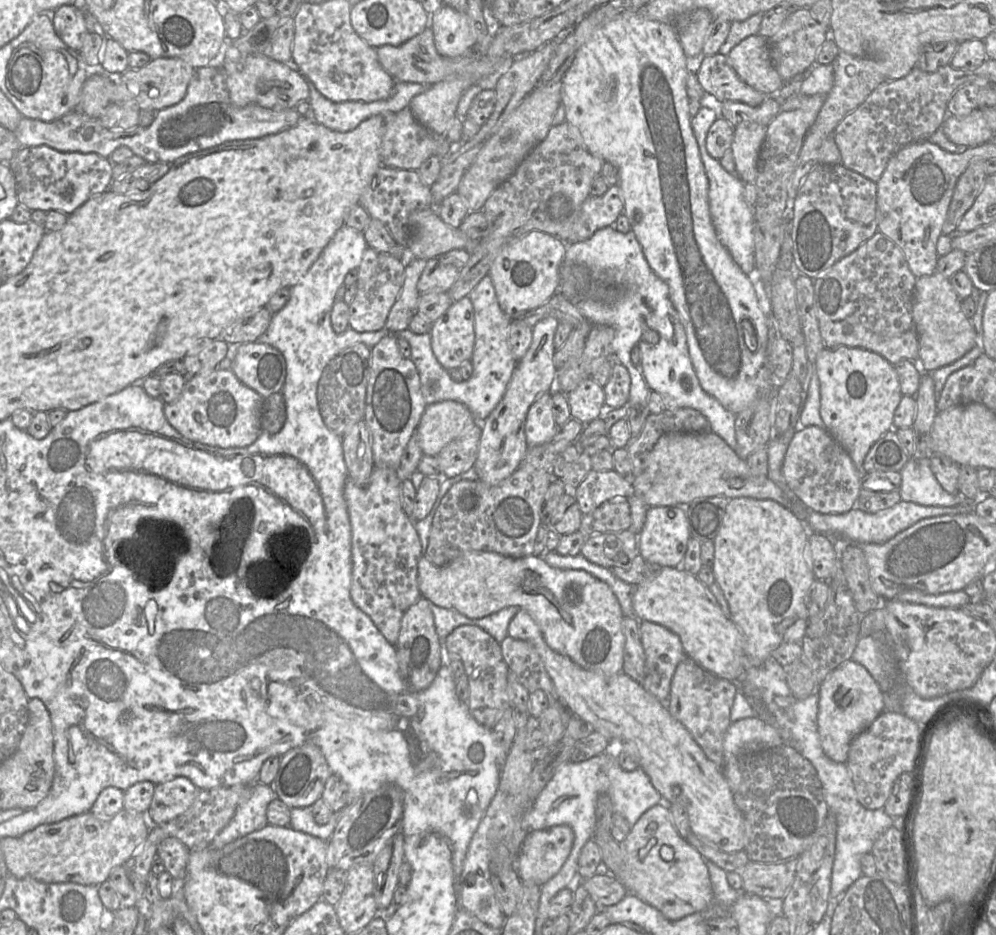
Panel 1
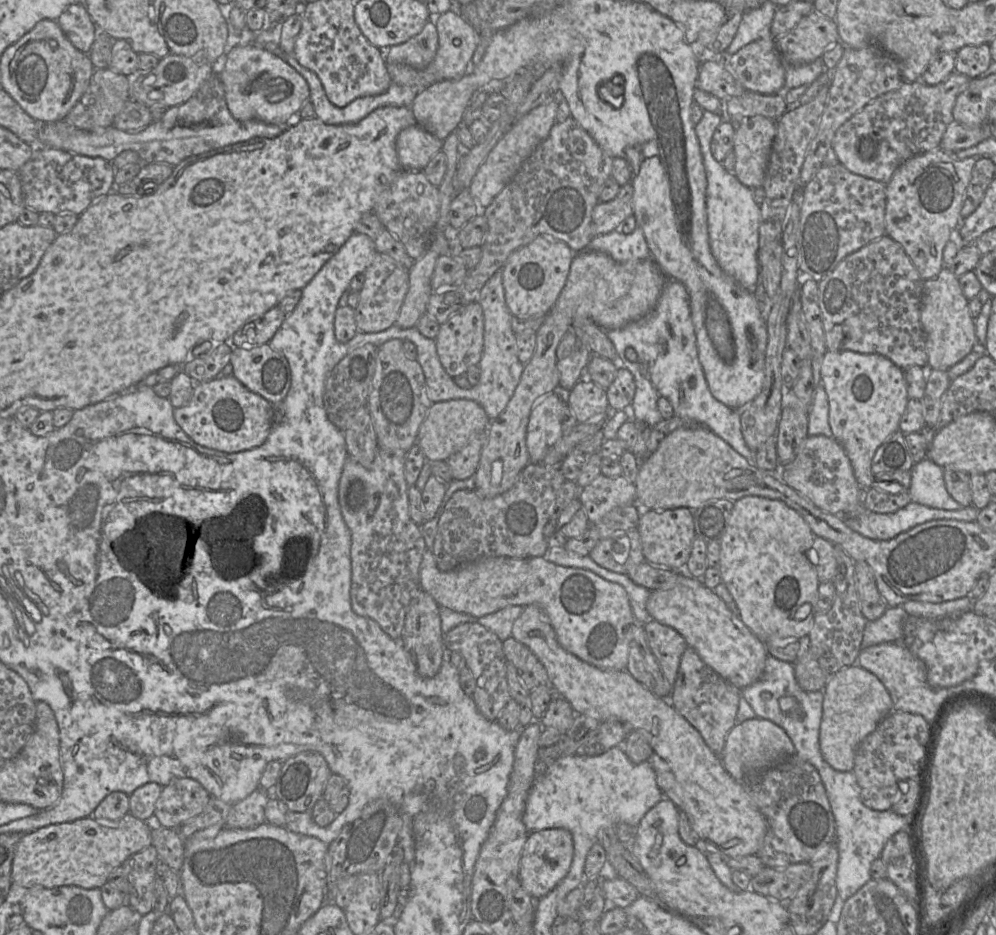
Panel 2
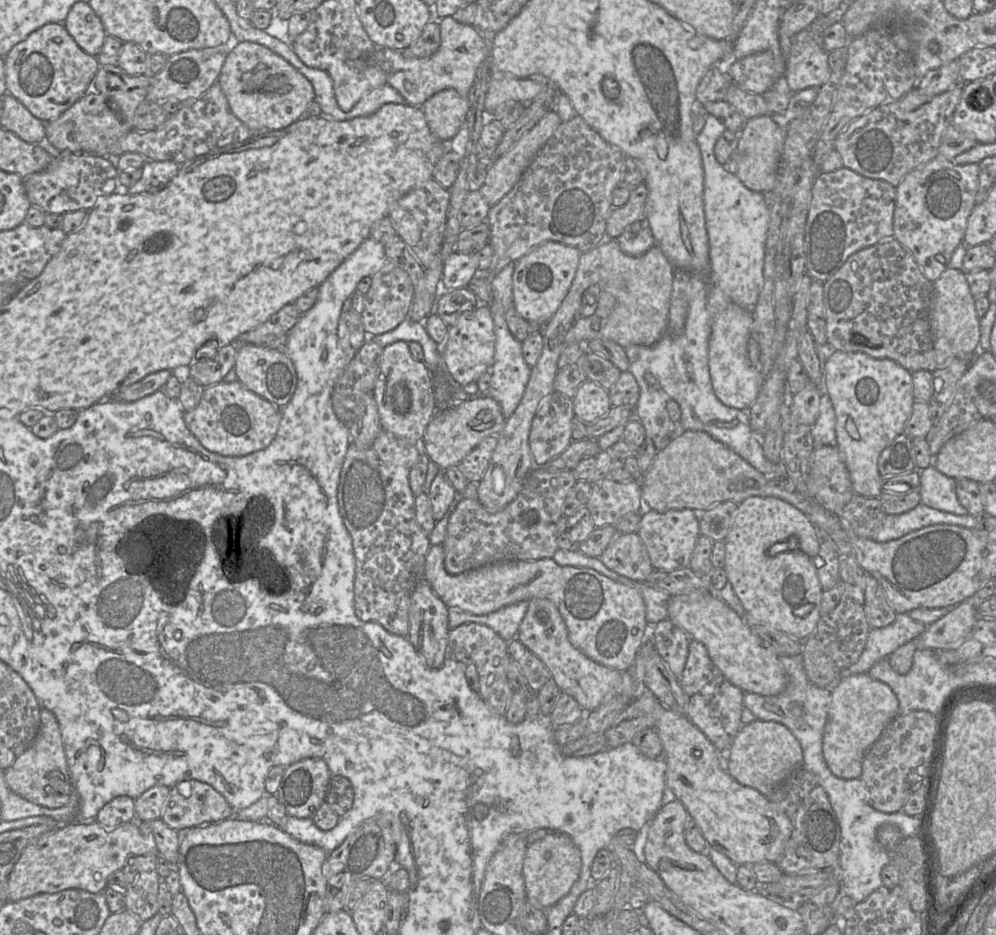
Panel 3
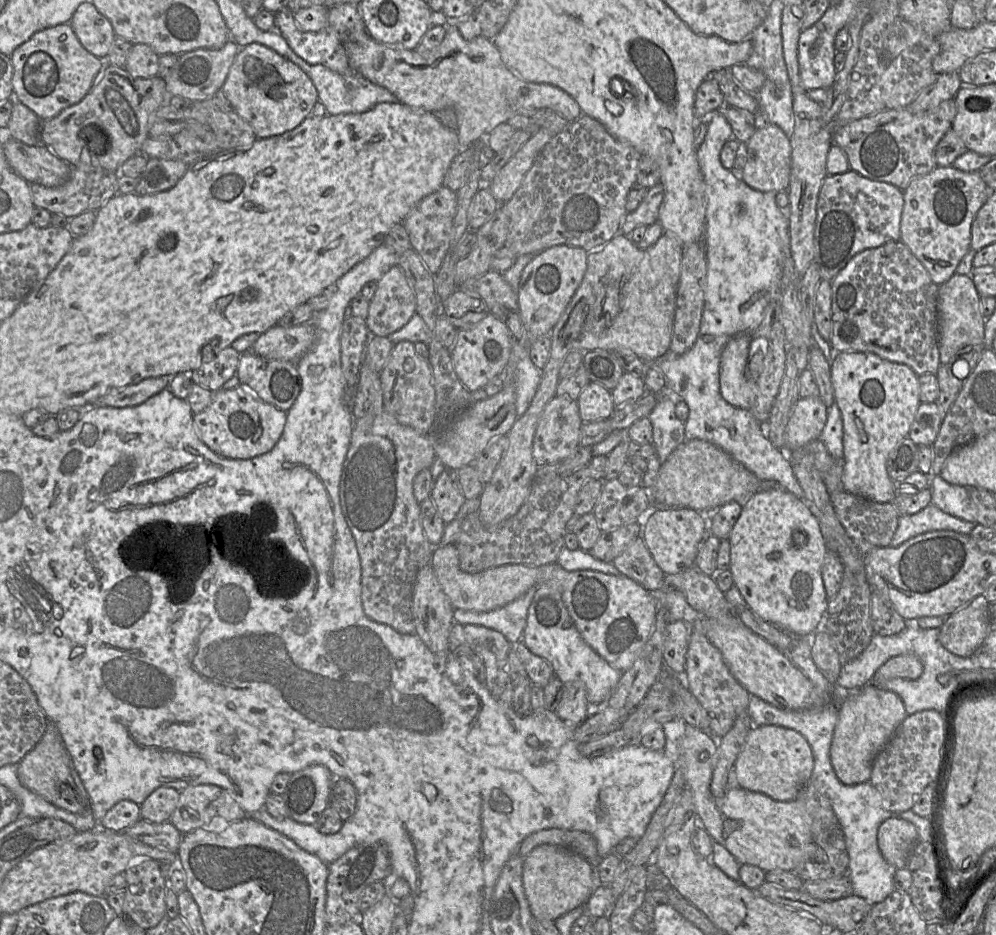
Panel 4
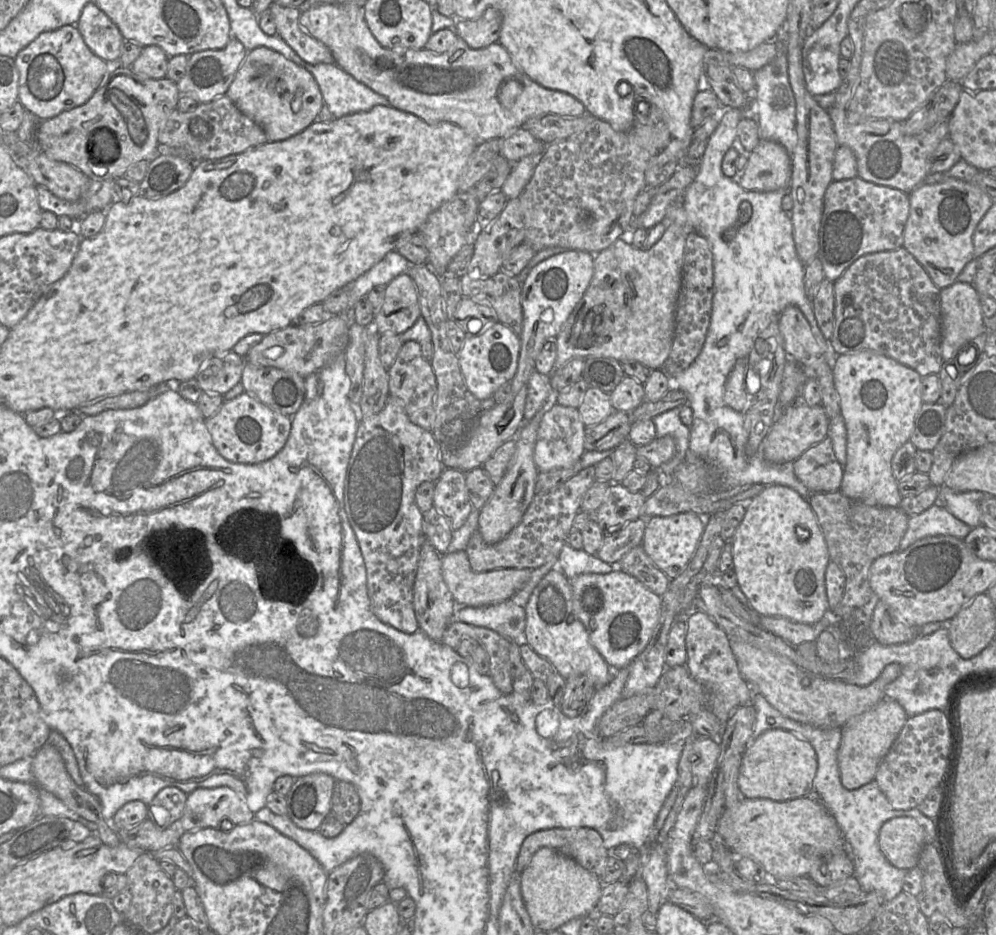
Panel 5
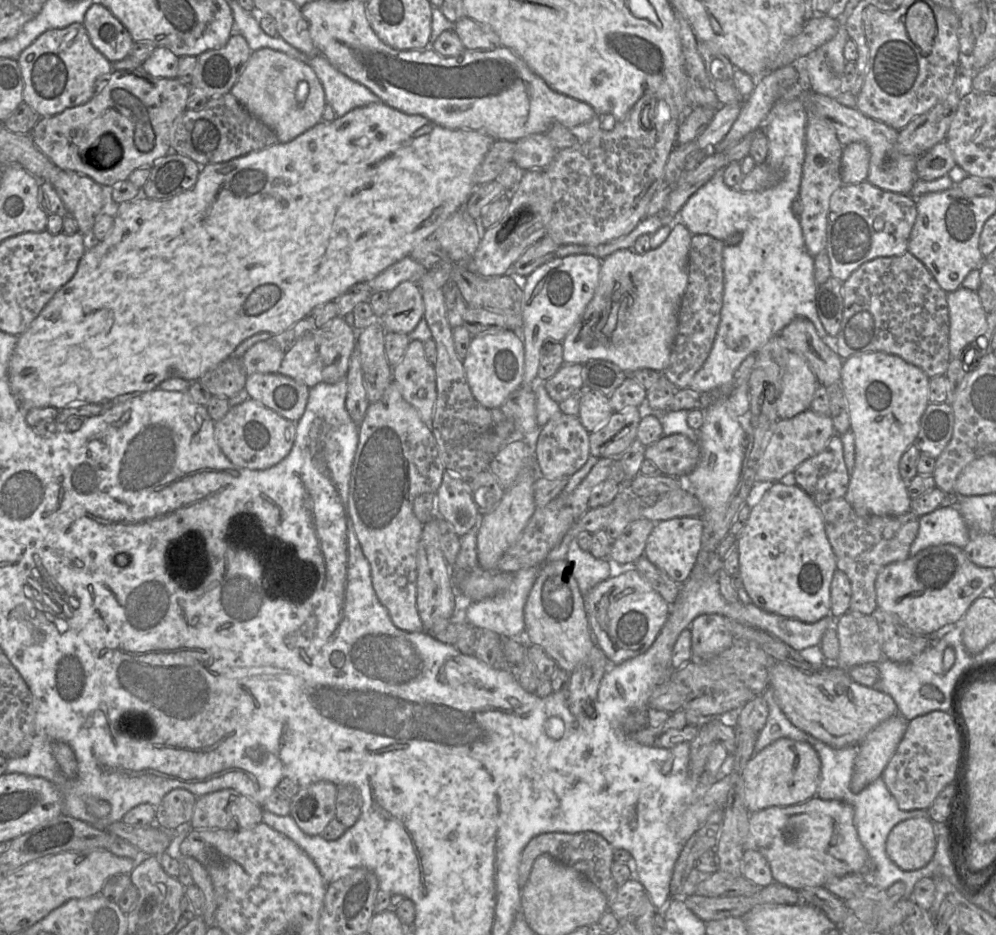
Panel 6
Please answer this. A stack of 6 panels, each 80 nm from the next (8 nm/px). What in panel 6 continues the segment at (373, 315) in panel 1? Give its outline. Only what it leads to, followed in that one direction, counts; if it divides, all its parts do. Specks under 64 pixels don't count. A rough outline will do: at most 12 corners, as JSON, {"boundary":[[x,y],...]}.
{"boundary":[[403,281],[377,318],[387,331],[409,334],[424,317],[421,290]]}

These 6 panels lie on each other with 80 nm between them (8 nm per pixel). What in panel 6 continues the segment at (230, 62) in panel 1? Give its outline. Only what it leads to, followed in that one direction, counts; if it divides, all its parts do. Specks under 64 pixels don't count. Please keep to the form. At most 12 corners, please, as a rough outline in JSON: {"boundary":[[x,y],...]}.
{"boundary":[[252,51],[230,93],[290,142],[327,103],[309,65]]}

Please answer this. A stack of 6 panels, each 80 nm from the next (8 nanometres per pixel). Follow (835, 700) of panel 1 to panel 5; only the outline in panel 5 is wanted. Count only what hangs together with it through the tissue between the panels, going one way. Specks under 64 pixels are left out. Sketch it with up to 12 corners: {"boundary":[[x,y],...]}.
{"boundary":[[885,697],[842,727],[841,783],[875,780],[907,718]]}

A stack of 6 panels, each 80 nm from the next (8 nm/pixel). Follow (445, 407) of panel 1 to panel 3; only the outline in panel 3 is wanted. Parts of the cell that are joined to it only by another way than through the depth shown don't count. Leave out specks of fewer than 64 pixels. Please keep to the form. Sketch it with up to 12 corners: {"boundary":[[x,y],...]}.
{"boundary":[[491,397],[437,409],[422,451],[457,466],[506,419]]}

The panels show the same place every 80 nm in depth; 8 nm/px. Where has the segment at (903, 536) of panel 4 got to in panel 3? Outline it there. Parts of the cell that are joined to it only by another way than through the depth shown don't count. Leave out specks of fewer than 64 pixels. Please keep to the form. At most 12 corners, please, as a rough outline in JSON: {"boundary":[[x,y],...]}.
{"boundary":[[920,503],[888,514],[871,539],[887,542],[935,524],[973,529],[977,517]]}

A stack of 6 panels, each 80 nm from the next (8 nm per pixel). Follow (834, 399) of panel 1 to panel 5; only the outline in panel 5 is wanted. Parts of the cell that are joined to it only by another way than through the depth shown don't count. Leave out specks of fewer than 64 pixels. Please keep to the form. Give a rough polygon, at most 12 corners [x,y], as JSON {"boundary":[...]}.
{"boundary":[[872,350],[838,356],[840,491],[899,507],[892,473],[922,376]]}

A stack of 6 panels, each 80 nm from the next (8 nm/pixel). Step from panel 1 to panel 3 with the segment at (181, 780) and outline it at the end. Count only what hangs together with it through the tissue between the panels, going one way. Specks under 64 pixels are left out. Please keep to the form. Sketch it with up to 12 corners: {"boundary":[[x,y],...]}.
{"boundary":[[213,786],[170,787],[160,819],[178,831],[227,820],[231,805]]}

